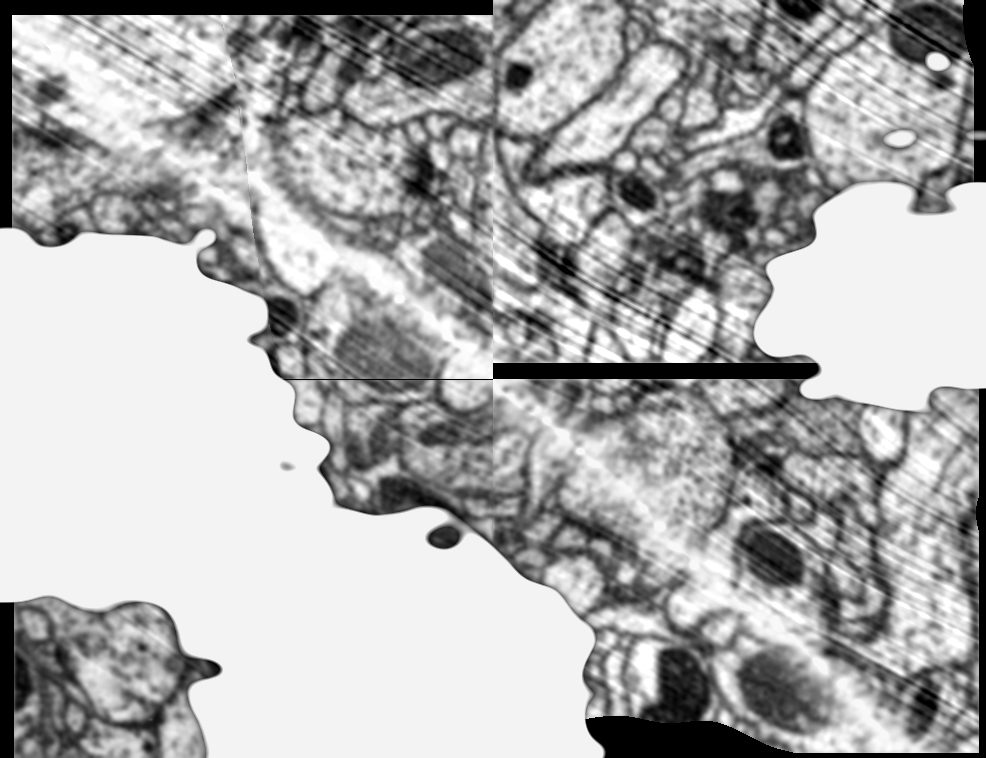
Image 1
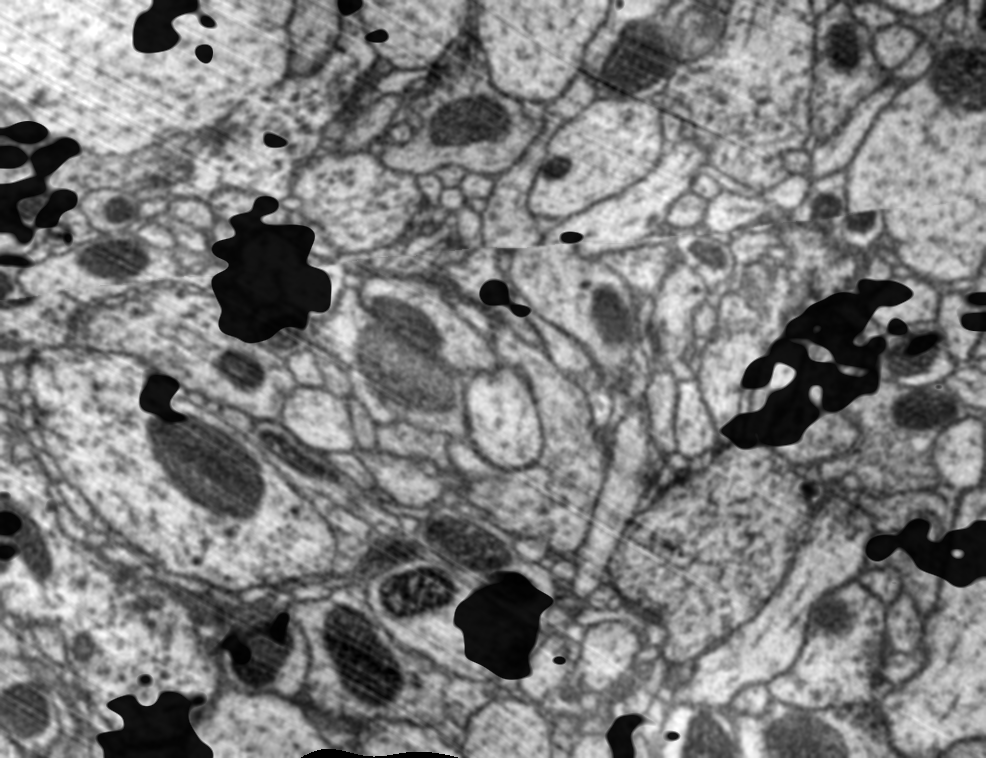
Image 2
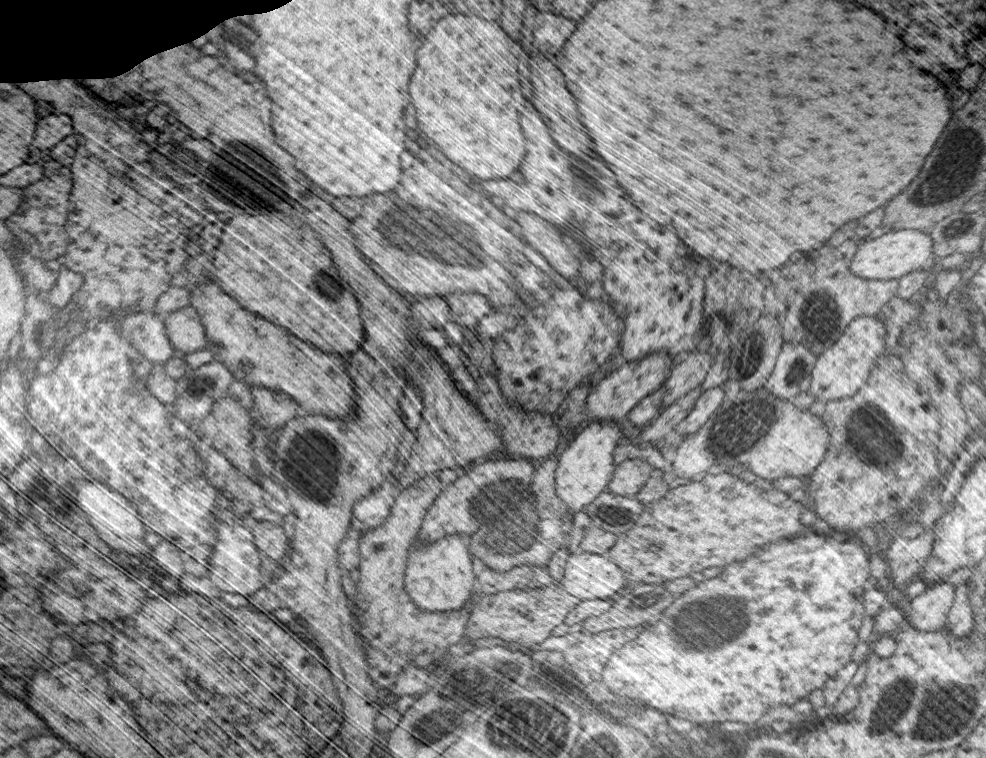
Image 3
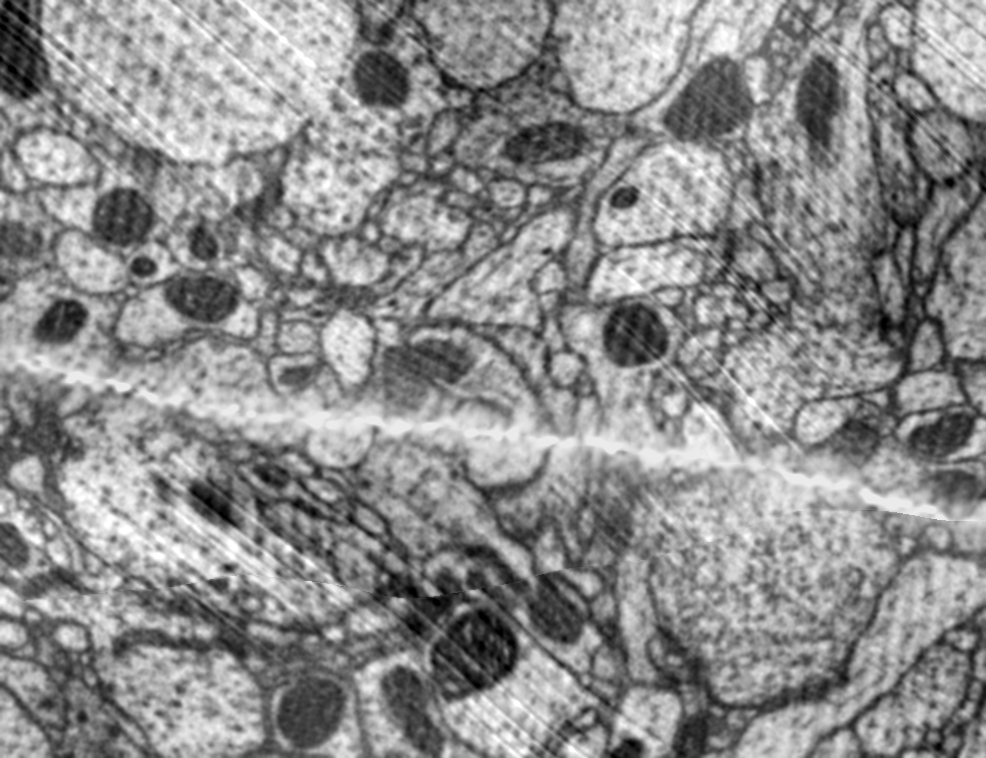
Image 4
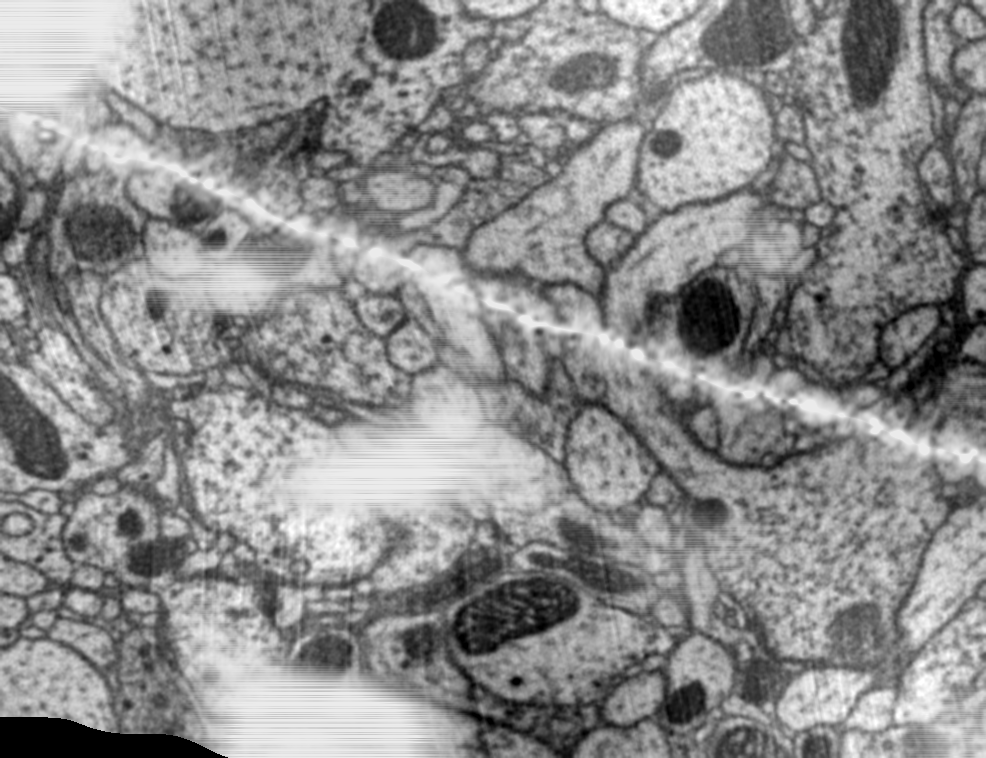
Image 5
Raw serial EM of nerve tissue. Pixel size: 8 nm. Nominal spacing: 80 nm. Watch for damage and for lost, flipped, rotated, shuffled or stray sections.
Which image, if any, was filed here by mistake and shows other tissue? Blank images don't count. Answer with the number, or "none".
none

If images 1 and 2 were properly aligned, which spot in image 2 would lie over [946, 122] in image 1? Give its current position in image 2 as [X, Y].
[984, 186]

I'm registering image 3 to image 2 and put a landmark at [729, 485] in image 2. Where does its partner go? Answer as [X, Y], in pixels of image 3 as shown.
[202, 633]

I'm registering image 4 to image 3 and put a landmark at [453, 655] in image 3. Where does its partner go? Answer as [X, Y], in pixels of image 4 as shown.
[499, 538]

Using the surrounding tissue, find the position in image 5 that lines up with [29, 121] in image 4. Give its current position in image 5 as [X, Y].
[80, 113]

